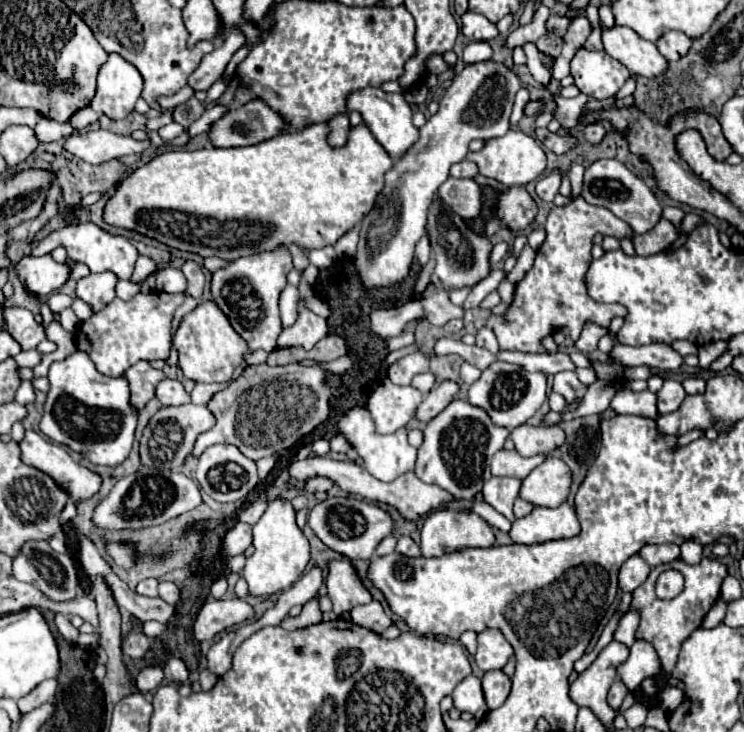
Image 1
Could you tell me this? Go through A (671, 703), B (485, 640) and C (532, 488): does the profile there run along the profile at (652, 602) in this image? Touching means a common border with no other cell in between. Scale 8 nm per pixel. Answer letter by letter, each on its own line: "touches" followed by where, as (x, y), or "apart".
A: touches (673, 686)
B: apart
C: apart

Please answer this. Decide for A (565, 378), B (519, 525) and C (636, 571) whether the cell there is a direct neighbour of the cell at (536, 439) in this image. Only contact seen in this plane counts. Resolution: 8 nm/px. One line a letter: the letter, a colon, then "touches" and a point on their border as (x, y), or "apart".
A: apart
B: apart
C: apart

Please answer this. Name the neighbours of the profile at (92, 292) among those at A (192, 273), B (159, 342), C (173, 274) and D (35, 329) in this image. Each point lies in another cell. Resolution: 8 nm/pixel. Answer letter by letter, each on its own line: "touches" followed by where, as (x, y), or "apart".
A: apart
B: touches (105, 306)
C: apart
D: apart

